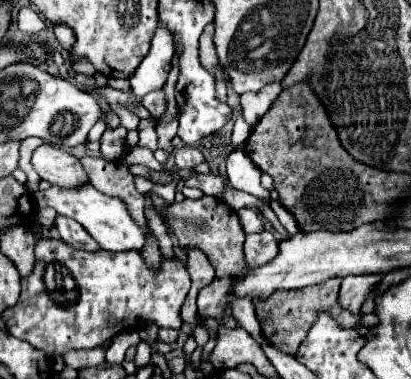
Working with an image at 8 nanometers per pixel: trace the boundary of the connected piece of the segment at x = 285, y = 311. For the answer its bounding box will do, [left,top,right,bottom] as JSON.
[253,279,359,357]

